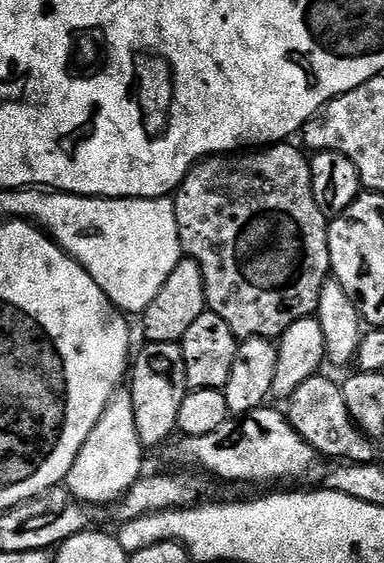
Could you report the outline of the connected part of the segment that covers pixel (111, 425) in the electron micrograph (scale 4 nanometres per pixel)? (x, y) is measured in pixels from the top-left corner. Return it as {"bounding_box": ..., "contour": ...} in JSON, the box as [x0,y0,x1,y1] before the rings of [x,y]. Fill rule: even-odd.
{"bounding_box":[64,387,147,507],"contour":[[[122,387],[113,394],[113,398],[107,403],[99,423],[95,423],[91,435],[87,435],[87,443],[83,443],[83,447],[79,447],[79,455],[75,455],[75,463],[71,467],[69,474],[65,476],[64,488],[68,489],[69,494],[83,505],[94,507],[112,506],[120,501],[121,496],[134,483],[141,480],[143,476],[141,464],[144,463],[145,456],[147,456],[147,450],[142,445],[139,439],[139,431],[135,427],[135,407],[131,403],[131,395],[128,388]]]}

